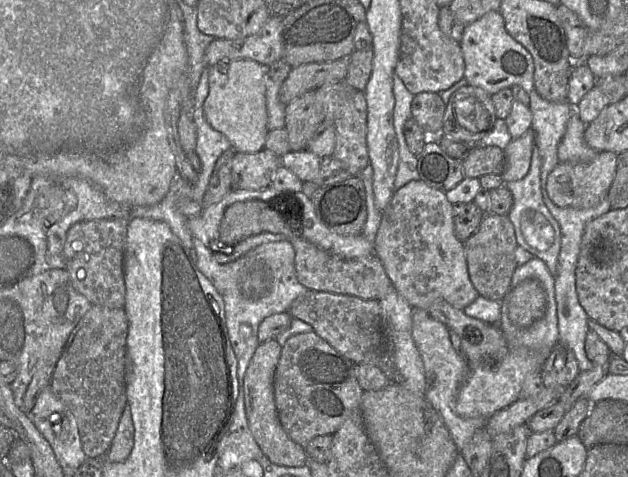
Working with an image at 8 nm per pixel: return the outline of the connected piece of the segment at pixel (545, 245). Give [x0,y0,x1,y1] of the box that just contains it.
[504,144,561,278]

